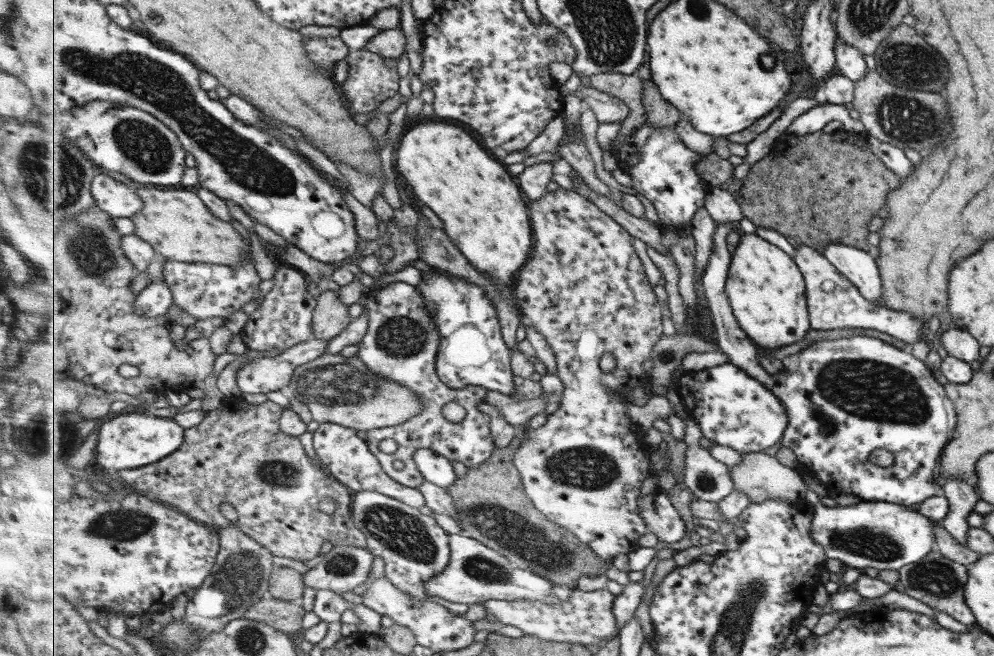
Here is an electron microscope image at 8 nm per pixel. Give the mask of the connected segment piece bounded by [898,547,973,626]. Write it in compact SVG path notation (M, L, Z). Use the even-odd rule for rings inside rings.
M937 548L927 552L918 562L898 569L898 589L911 598L927 605L932 610L943 610L961 624L973 624L973 614L963 602L963 586L967 580L967 566L957 564L939 554Z

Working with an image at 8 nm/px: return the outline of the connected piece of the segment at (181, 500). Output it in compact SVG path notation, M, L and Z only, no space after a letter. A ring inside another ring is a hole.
M226 396L220 407L207 412L207 416L200 422L199 425L186 429L186 440L183 443L182 448L178 452L171 453L169 457L163 458L163 460L154 463L153 465L147 465L138 469L131 470L119 470L117 476L124 480L125 488L133 490L134 492L140 492L147 496L153 496L159 501L163 501L167 505L177 508L185 515L190 516L192 519L199 520L199 522L211 525L214 528L228 528L232 524L236 524L244 532L251 536L254 540L257 540L260 544L267 546L267 549L272 552L275 557L298 559L301 561L312 561L315 556L319 556L321 548L325 542L335 545L355 545L358 548L367 548L367 538L365 534L359 530L359 527L353 522L351 516L351 504L354 504L353 496L349 496L349 488L345 486L341 481L333 480L333 476L329 478L321 464L315 466L311 462L311 458L305 454L305 450L301 448L301 440L291 434L285 434L282 430L282 414L284 412L283 406L273 401L265 401L264 403L255 404L245 401L238 396ZM221 504L230 504L234 507L238 513L238 521L231 523L227 520L227 516L221 512Z

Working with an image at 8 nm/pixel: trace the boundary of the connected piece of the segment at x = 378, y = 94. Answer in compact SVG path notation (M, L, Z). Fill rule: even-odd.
M360 49L351 51L346 62L350 65L349 77L341 84L341 90L347 98L351 114L369 114L377 110L385 100L399 94L401 74L397 68L398 60L387 59L382 55Z

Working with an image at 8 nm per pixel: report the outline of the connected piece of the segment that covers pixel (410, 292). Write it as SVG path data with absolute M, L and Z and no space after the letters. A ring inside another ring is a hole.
M399 281L363 296L361 302L369 320L369 329L364 340L358 344L357 357L380 377L399 382L417 392L425 404L419 415L402 425L367 431L367 444L381 461L385 472L405 486L419 488L426 478L417 467L413 454L421 448L429 448L449 460L463 462L470 469L489 461L497 449L491 432L491 416L481 412L479 404L486 402L490 390L479 385L454 389L439 378L437 364L442 334L439 326L434 323L433 315L429 311L429 301L423 297L423 293L417 286ZM449 402L457 402L466 409L462 422L449 422L443 416L443 406ZM389 438L395 440L398 446L396 452L386 454L379 448L379 444ZM395 462L402 462L404 467L395 468Z

